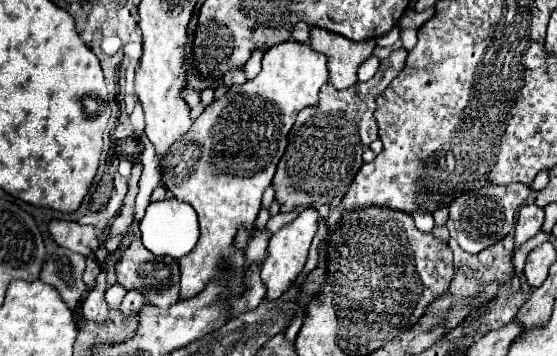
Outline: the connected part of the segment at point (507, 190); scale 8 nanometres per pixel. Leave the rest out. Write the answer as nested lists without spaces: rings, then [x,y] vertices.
[[[510,183],[510,185],[490,185],[476,191],[468,191],[450,201],[450,217],[448,217],[448,231],[466,253],[480,253],[482,249],[498,243],[504,239],[515,223],[518,207],[526,203],[530,195],[528,185]]]

